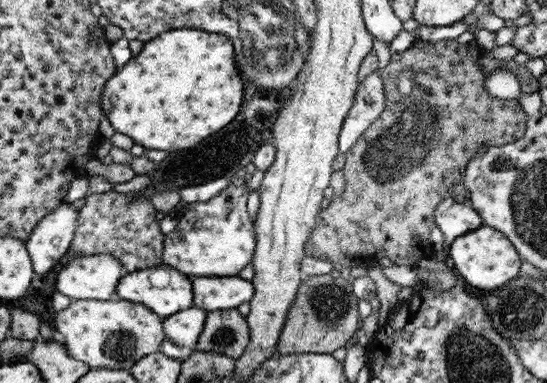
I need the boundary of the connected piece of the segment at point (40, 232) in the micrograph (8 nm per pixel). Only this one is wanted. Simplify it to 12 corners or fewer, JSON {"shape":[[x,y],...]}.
{"shape":[[71,204],[58,206],[25,242],[38,274],[68,253],[78,221]]}

